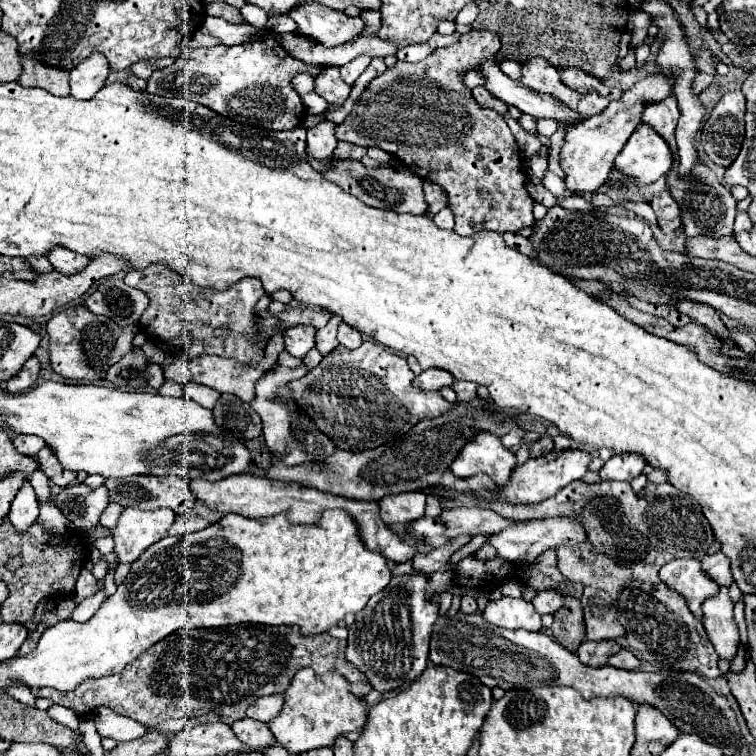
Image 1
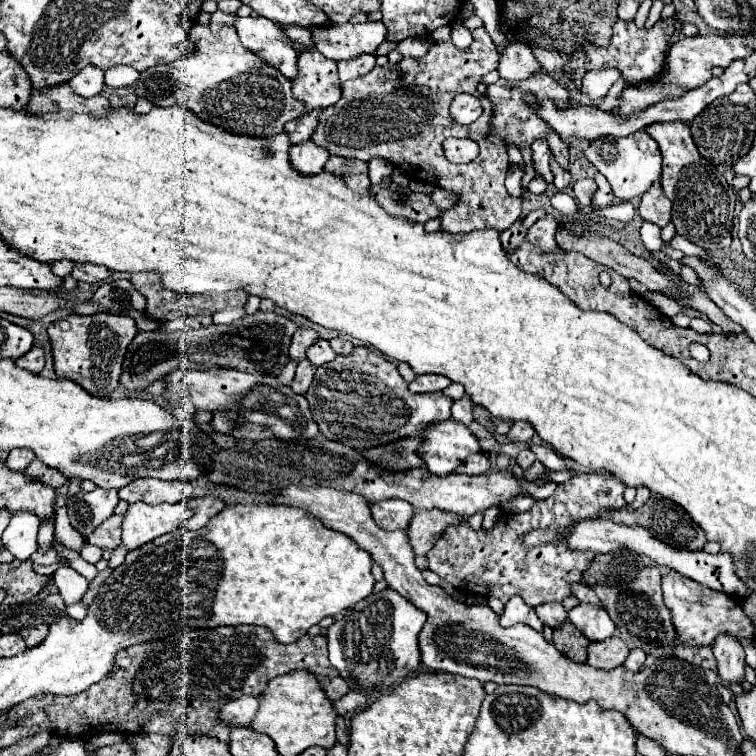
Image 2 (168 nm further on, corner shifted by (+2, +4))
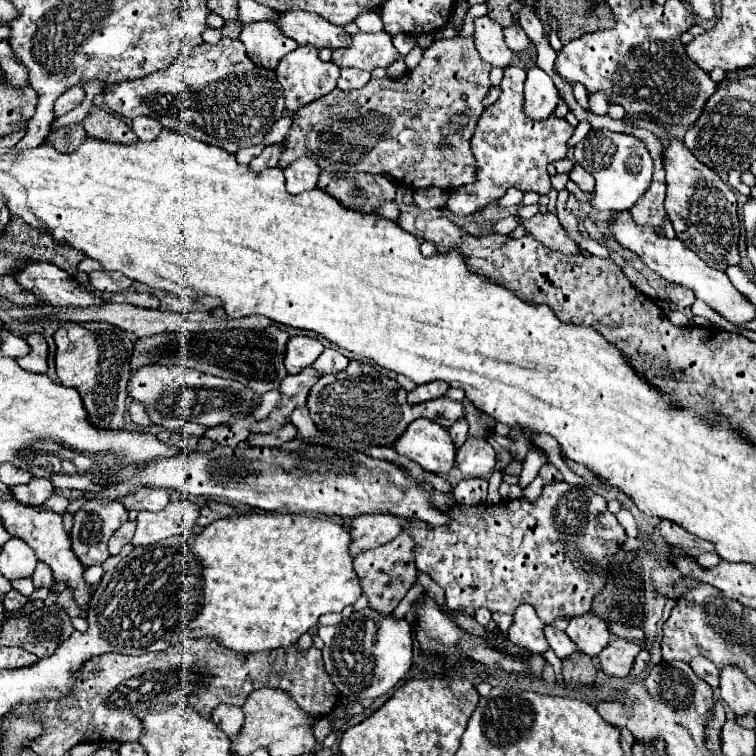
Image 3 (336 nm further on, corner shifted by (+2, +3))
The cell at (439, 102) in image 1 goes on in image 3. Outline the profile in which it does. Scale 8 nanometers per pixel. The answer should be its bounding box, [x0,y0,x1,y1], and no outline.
[277,37,491,189]

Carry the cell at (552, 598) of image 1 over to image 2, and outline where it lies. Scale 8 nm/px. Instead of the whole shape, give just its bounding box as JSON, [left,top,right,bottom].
[535,602,567,628]

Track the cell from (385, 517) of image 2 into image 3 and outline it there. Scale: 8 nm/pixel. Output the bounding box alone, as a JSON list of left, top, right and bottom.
[349,515,403,557]

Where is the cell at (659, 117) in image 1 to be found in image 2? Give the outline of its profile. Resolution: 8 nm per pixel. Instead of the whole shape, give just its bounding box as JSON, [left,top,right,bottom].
[645,122,737,250]

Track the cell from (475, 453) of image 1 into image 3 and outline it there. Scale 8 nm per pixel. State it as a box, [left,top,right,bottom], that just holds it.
[393,419,455,475]

